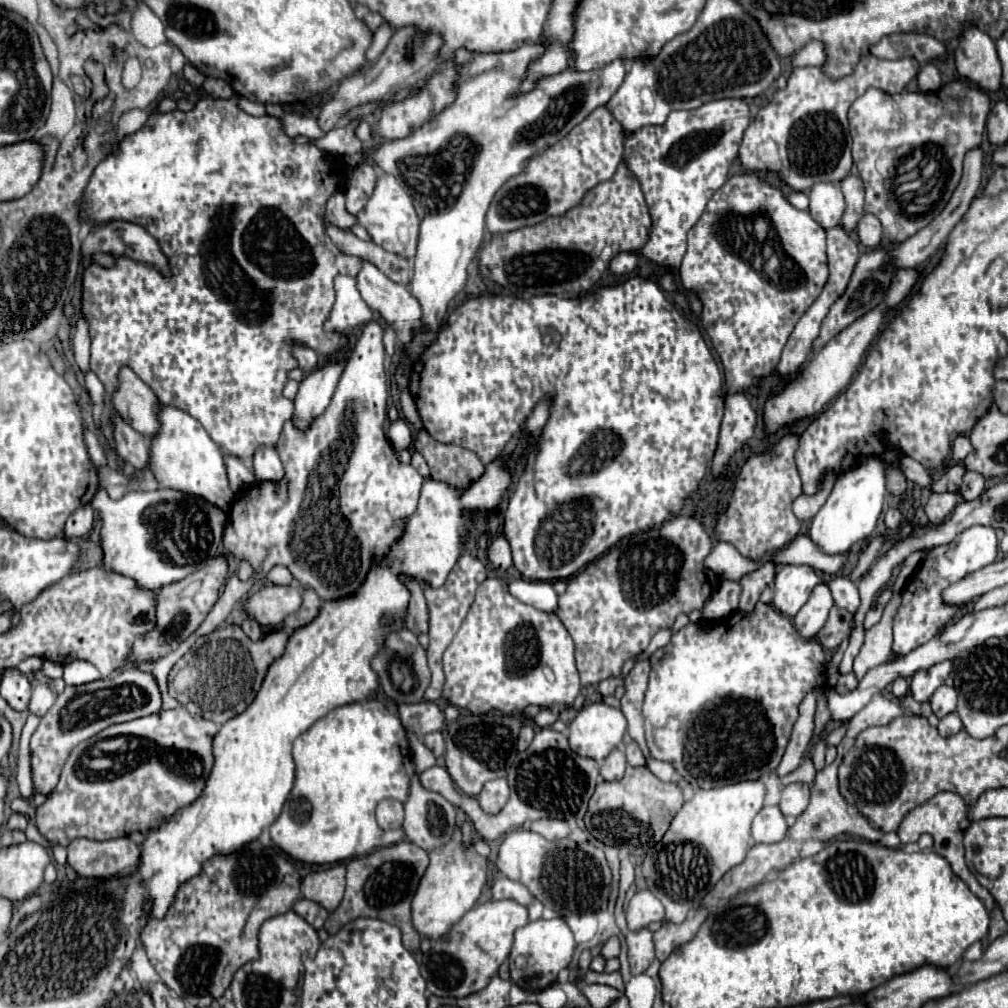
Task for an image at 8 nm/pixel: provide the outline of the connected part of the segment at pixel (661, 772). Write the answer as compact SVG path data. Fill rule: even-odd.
M649 758L649 760L647 760L647 768L649 768L657 778L661 778L661 780L665 780L665 782L673 780L673 776L675 776L675 768L673 768L671 764L665 764L665 762L655 760L655 758Z

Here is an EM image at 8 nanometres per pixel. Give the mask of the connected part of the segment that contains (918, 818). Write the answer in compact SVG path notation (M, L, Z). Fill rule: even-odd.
M939 792L939 794L935 794L929 802L917 806L915 810L911 810L911 812L905 816L905 820L903 820L901 826L899 826L897 836L901 838L903 844L911 844L911 842L917 842L921 834L931 834L933 840L935 840L935 846L937 846L937 854L941 854L943 858L949 860L949 864L953 866L953 872L955 872L955 874L969 886L969 890L971 890L975 896L979 896L979 898L985 902L985 906L991 910L993 904L995 904L995 900L993 900L991 894L975 880L975 876L969 872L969 868L967 868L967 864L965 864L963 834L965 834L965 830L967 830L969 824L971 824L971 820L967 818L967 812L969 812L969 806L963 802L963 798L961 798L959 794L955 794L955 792Z

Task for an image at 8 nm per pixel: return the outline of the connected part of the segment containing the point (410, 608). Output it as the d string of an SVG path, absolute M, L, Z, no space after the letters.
M401 576L401 582L407 586L407 590L411 592L411 600L407 604L407 612L405 612L405 626L415 632L427 632L427 622L429 622L429 610L425 604L425 596L421 590L421 584L415 578L409 576Z

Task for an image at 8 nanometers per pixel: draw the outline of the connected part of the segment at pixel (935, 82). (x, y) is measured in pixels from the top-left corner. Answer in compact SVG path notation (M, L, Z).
M925 64L921 68L921 76L917 74L917 84L919 84L919 90L923 92L933 92L941 86L941 76L939 76L939 70L933 66L933 64Z

